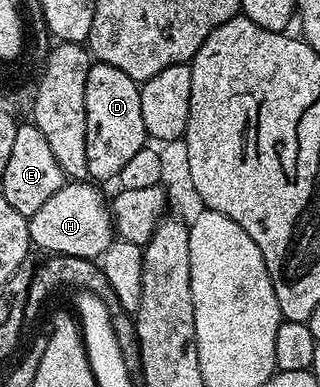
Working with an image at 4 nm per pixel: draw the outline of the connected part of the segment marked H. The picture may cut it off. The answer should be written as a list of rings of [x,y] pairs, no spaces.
[[[70,180],[63,184],[50,199],[28,220],[30,240],[35,247],[47,250],[47,255],[101,259],[102,253],[116,240],[111,203],[89,181]]]

